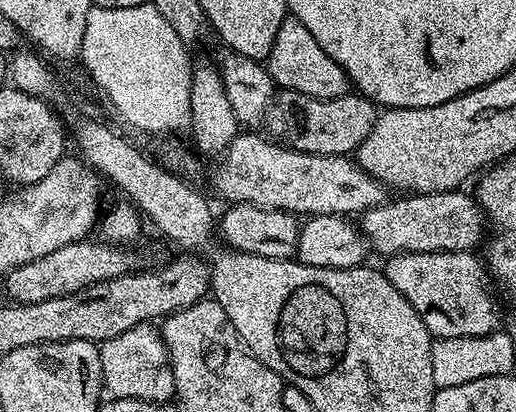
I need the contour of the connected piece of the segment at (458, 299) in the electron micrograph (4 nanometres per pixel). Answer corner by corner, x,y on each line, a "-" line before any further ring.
431,251
387,256
384,276
414,305
433,340
454,337
478,337
497,330
500,307
492,296
493,284
483,258
472,251

